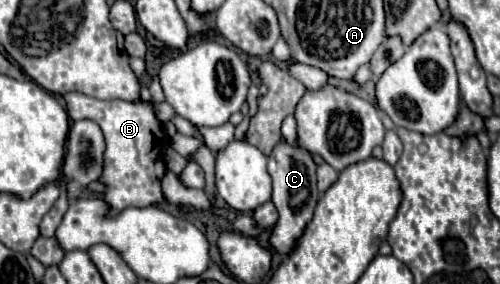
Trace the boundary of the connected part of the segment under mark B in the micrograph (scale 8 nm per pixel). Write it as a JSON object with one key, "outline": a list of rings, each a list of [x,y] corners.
{"outline":[[[68,92],[64,96],[66,102],[66,110],[68,116],[74,120],[94,120],[98,122],[98,126],[104,132],[106,138],[106,154],[104,154],[104,174],[102,174],[102,182],[106,184],[106,192],[104,192],[104,200],[112,206],[112,212],[120,212],[128,206],[148,206],[148,204],[156,204],[156,202],[164,202],[162,196],[162,188],[160,188],[160,180],[166,172],[166,164],[162,160],[162,154],[150,154],[154,148],[158,152],[158,148],[168,144],[168,138],[162,130],[162,122],[156,118],[152,104],[148,102],[126,102],[126,100],[98,100],[80,92]]]}

